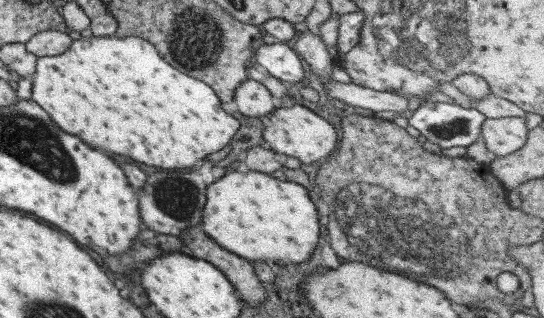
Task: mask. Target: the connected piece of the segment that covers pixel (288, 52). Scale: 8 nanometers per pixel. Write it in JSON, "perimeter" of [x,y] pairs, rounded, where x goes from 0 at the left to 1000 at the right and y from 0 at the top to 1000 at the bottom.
{"perimeter":[[[522,135],[480,138],[469,160],[472,208],[485,211],[500,239],[528,264],[559,245],[548,167]]]}

